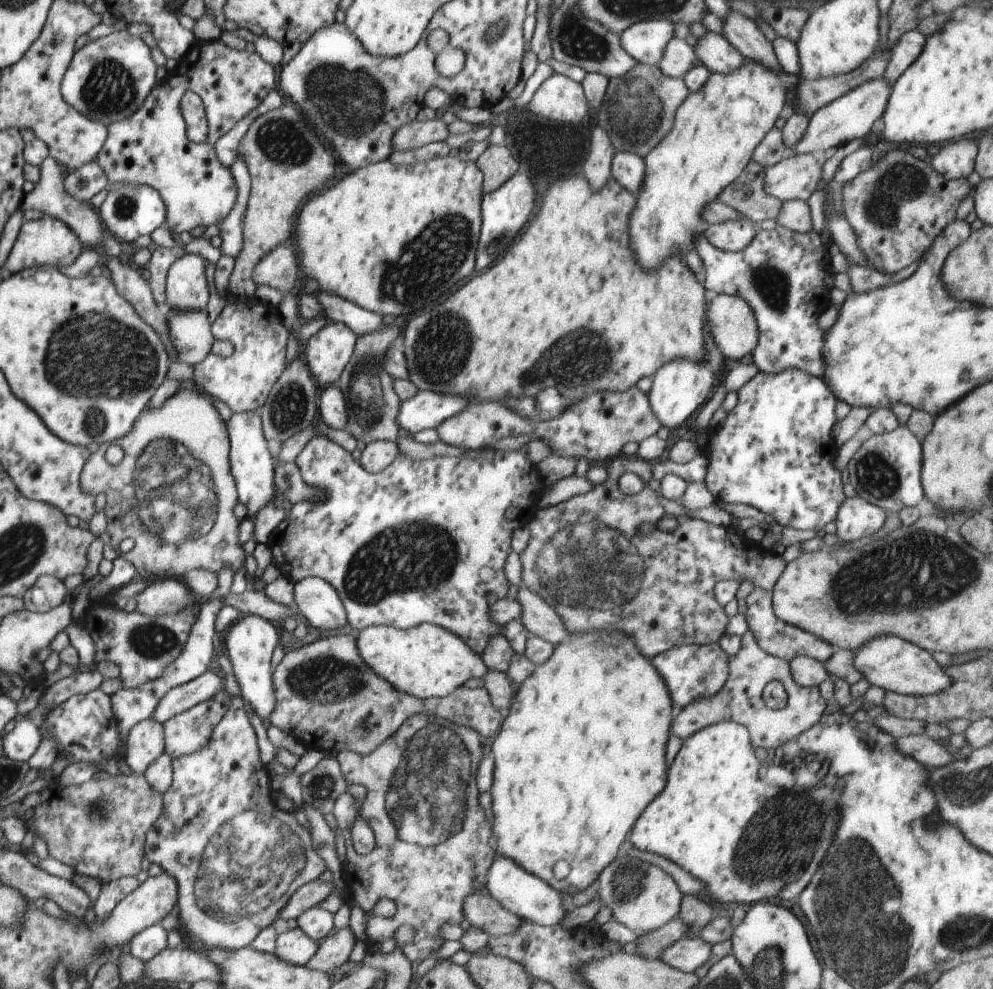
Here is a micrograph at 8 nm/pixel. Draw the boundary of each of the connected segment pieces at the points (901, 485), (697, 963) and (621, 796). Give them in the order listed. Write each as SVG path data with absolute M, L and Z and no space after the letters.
M906 425L899 426L891 432L873 435L858 448L847 466L850 472L849 483L857 496L870 504L890 514L900 513L902 508L916 507L924 500L920 480L922 462L922 443Z
M685 937L666 948L660 954L659 960L677 970L694 973L708 962L712 947L712 944L705 942L701 937Z
M595 630L584 634L570 633L560 644L555 646L554 653L546 662L538 665L536 670L520 684L514 700L510 705L510 712L504 720L500 733L491 747L494 758L494 778L492 778L491 810L494 823L491 826L492 834L497 838L495 854L506 856L524 868L526 872L535 875L554 890L561 894L574 896L591 886L604 868L617 858L620 845L626 840L629 830L636 824L636 818L644 814L644 808L648 808L650 802L660 794L660 790L666 786L666 742L670 736L672 719L672 700L652 666L651 660L642 656L634 644L634 640L618 630Z

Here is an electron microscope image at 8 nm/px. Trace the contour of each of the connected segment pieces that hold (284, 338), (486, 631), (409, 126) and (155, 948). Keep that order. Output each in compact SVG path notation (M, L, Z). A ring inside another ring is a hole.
M254 295L229 298L220 316L211 324L211 332L215 341L232 342L233 354L226 358L208 354L205 360L193 365L193 382L205 394L225 403L233 414L259 410L286 367L290 331L284 326L278 307L260 302Z
M323 434L312 436L310 442L304 446L304 450L298 454L295 464L306 484L310 484L314 488L320 487L322 494L324 494L324 500L322 502L297 502L292 505L287 519L273 531L270 539L270 544L274 546L274 564L281 574L294 583L315 576L326 580L338 592L347 613L347 623L356 630L362 631L370 626L379 625L407 630L422 623L430 623L442 626L442 628L450 630L452 634L460 636L466 642L466 646L470 646L478 656L482 656L482 652L488 646L488 640L492 636L504 634L503 626L494 624L494 620L490 620L490 606L507 597L509 583L504 568L508 554L512 552L513 533L530 522L530 518L539 509L539 502L546 490L546 484L541 479L537 466L528 460L526 448L525 445L520 450L502 451L501 454L484 454L481 451L477 458L468 458L468 456L462 455L458 458L436 456L435 458L426 458L426 460L410 460L410 458L399 454L396 460L382 472L368 473L342 446L338 446Z
M440 115L427 122L410 121L396 130L392 138L392 151L418 149L428 144L446 141L449 135L448 126Z
M160 923L150 926L132 938L129 944L131 955L142 962L148 962L168 947L167 940L168 933Z

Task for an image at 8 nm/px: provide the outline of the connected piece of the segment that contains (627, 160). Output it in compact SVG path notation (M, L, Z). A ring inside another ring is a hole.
M617 151L612 158L611 177L632 194L640 192L644 182L644 158L632 152Z

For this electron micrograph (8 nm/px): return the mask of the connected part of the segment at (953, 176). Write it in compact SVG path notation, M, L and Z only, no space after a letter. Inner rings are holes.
M970 138L943 144L930 164L946 180L960 180L973 173L977 158L977 142Z

